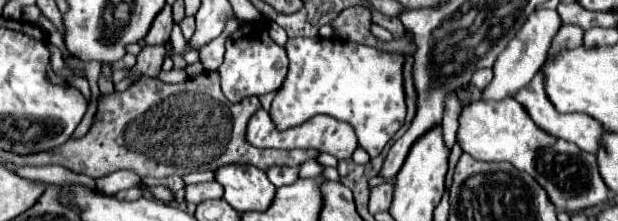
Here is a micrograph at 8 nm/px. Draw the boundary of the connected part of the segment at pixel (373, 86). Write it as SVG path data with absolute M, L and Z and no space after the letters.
M295 37L289 39L285 45L287 57L289 57L289 71L283 81L283 85L277 89L275 99L271 103L271 115L277 127L293 127L303 123L303 119L309 119L317 113L331 115L339 121L349 123L355 129L359 147L363 147L371 159L381 155L387 141L399 131L405 119L405 87L403 87L403 65L405 57L401 53L387 53L379 51L375 47L349 43L345 39L323 39L323 37Z

